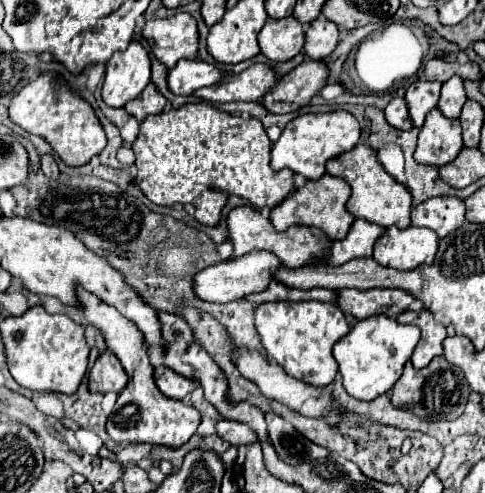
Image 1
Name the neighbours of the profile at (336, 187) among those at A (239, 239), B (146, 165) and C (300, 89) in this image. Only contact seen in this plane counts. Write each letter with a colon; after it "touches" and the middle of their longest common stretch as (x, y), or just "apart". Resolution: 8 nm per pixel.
A: touches (297, 224)
B: touches (281, 201)
C: apart

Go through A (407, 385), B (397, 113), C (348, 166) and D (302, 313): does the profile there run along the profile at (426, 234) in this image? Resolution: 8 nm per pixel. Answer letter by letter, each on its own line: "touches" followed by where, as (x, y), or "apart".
A: apart
B: apart
C: touches (397, 226)
D: apart

